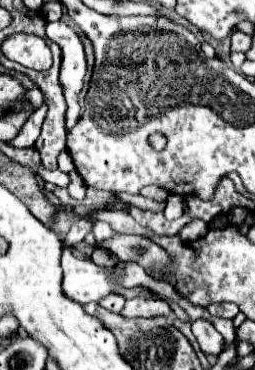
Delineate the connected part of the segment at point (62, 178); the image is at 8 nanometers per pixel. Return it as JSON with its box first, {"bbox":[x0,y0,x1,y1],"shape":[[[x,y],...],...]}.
{"bbox":[39,168,69,186],"shape":[[[39,168],[39,176],[45,180],[45,182],[51,182],[55,186],[69,186],[69,174],[67,172],[61,172],[61,170],[45,170],[45,168]]]}

